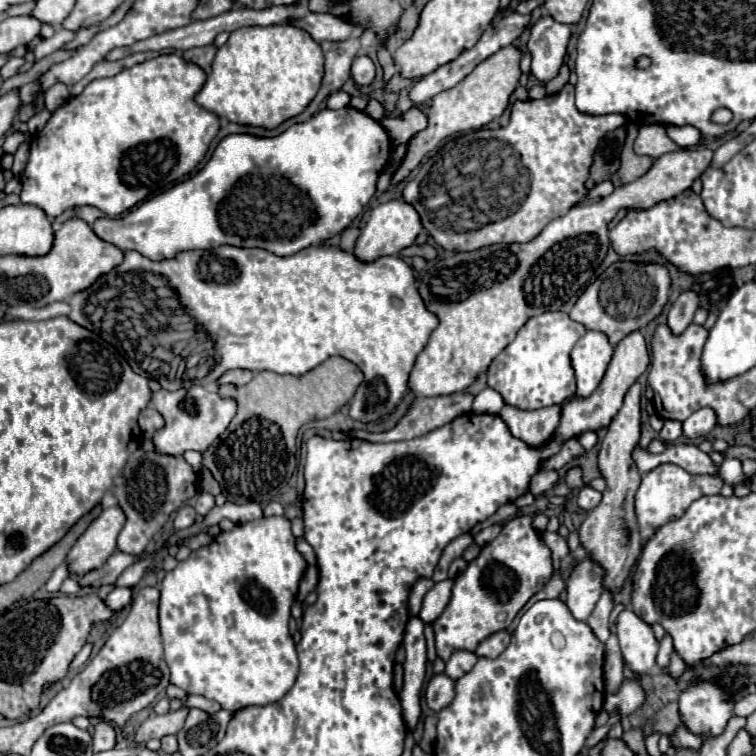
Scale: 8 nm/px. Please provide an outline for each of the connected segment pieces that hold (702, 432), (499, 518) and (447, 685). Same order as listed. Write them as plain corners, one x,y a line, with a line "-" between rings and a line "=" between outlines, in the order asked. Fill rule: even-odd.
703,407
703,409
695,411
687,421
683,421
683,433
689,439
705,437
715,427
715,423
717,423
715,411
711,407
=
509,503
507,507
501,507
493,517
491,517
491,523
503,523
503,521
507,521
509,517
513,517
517,513
517,507
513,505
513,503
=
445,673
435,675
425,689
425,699
429,709
433,709
435,713
441,711
443,707
447,707
455,697
455,683
453,679
449,679

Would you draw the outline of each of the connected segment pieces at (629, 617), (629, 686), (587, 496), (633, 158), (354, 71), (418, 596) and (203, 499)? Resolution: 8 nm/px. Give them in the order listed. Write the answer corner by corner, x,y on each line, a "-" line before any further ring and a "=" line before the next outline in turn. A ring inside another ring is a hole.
625,609
619,613
617,619
617,637
625,663
633,673
647,675
655,669
659,641
655,639
655,633
649,623
645,623
633,611
=
623,679
619,691
615,693
607,693
605,695
605,701
603,701
603,709
609,713
609,715
631,715
635,713
645,701
645,689
641,685
639,679
=
583,485
579,489
579,497
577,497
577,505
585,511
591,511
593,507
597,507
601,501
601,493
595,491
591,485
=
631,121
627,123
627,139
625,139
625,147
623,147
623,151
621,151
621,167
619,167
619,171
611,177
611,183
615,185
615,187
621,187
621,185
625,185
625,183
631,183
631,181
635,181
635,179
639,179
641,175
645,175
649,169
651,169
651,165
653,165
653,159
649,159
649,157
639,157
639,155
635,155
635,151
633,151
633,139
635,139
635,135
637,135
637,125
633,125
=
355,57
351,67
351,77
357,85
371,85
375,79
375,65
369,57
=
419,579
413,589
411,589
411,597
409,597
409,609
411,609
411,615
417,615
421,611
421,603
423,603
423,597
425,593
433,587
433,581
431,579
=
201,493
199,499
197,499
197,503
195,503
195,511
197,511
199,515
207,515
213,507
215,507
213,495
211,495
211,493

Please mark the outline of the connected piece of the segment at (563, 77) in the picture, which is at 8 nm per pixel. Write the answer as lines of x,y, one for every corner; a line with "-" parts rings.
563,63
559,75
553,77
551,81
547,81
547,83
545,83
545,89
547,89
549,95
553,95
553,93
557,93
557,91
567,83
567,81
569,81
569,67
567,67
567,63

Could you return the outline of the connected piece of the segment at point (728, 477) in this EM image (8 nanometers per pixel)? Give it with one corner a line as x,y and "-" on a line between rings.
725,459
723,465
721,465
721,469
719,469
719,475
731,487
737,485
737,483
745,483
745,477
743,477
743,471
741,471
741,461
739,459

